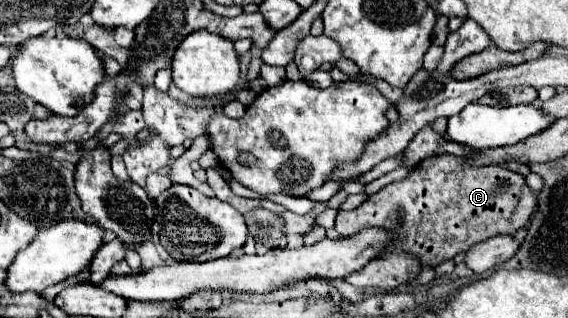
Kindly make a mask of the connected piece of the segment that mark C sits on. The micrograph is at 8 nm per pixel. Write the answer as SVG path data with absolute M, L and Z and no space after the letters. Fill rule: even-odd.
M433 155L415 165L407 179L385 185L381 191L371 195L361 207L353 211L339 211L335 229L341 237L355 235L363 227L373 227L373 225L385 229L397 229L399 233L395 241L391 241L387 251L391 249L411 251L421 259L421 265L439 265L441 261L453 259L457 253L467 251L475 243L487 241L497 235L513 235L519 227L529 223L529 217L535 207L537 207L537 193L531 187L527 187L523 175L507 171L505 167L497 165L481 165L481 167L471 165L471 161L465 161L465 157ZM397 209L403 211L399 219L397 219Z

